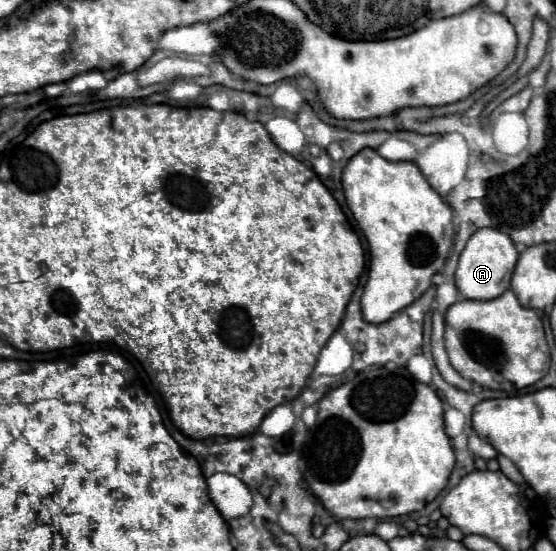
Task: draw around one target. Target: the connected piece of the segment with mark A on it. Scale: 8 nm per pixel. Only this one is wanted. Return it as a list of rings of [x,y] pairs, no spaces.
[[[497,228],[477,230],[469,238],[465,250],[459,256],[459,266],[455,272],[455,282],[457,282],[459,292],[471,300],[491,300],[491,298],[499,296],[499,292],[503,292],[503,288],[509,288],[513,268],[517,264],[517,256],[519,256],[519,252],[513,244],[511,236],[507,236],[505,232],[499,232]]]

